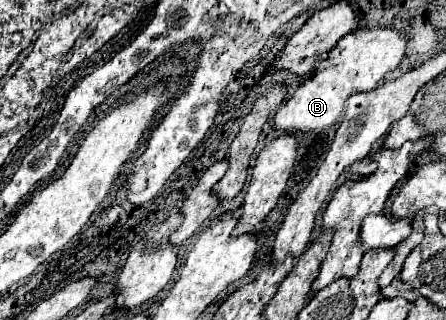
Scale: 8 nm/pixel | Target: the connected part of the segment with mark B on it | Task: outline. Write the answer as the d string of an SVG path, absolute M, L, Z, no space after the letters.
M356 29L344 35L330 51L328 57L318 61L308 77L296 93L284 101L274 115L274 129L282 133L310 133L324 131L336 123L342 115L346 101L354 93L372 91L384 79L386 73L394 71L404 57L406 39L394 29Z

